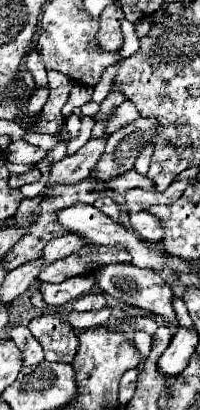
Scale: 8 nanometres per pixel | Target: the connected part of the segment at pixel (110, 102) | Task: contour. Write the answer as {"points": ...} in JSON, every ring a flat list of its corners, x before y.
{"points":[[111,91,105,99,103,99,103,103,101,103,101,109,99,109,99,113,95,115,97,119,103,119,103,121,107,121,111,115,113,115,113,109,117,107,117,105,121,105,125,100,125,96,123,93,119,93,119,91]]}

